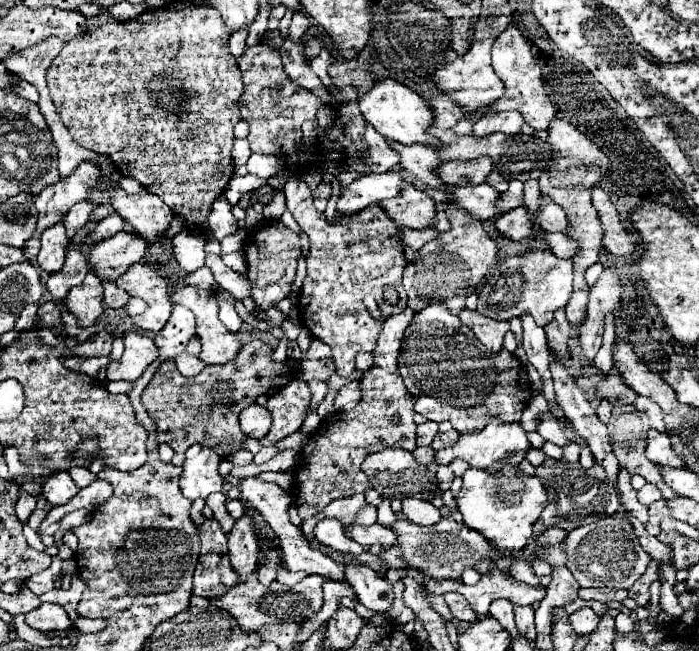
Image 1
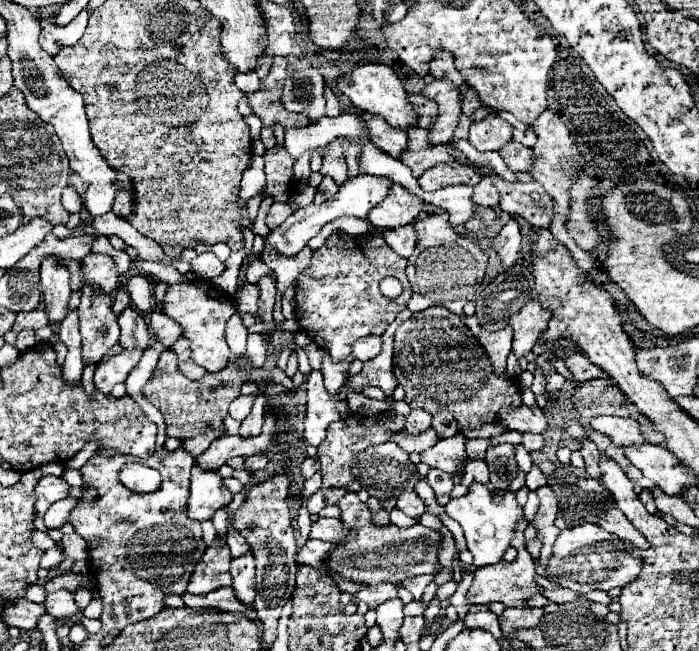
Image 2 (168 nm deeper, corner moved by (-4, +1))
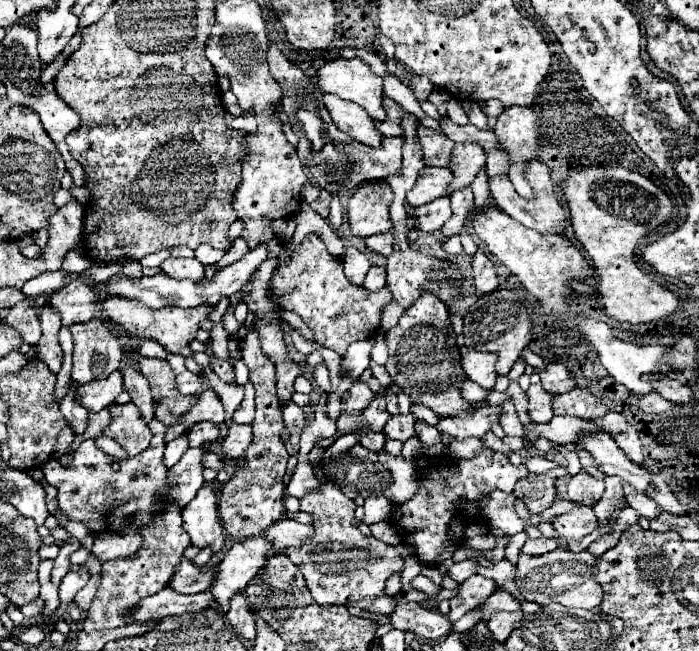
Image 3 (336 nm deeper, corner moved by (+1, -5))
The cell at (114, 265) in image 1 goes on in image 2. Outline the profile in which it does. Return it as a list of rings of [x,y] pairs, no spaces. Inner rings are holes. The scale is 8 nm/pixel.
[[[87,254],[83,258],[83,282],[93,290],[113,294],[119,288],[119,272],[111,256]]]

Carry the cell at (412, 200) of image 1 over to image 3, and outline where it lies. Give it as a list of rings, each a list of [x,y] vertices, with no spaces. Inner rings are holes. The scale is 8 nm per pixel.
[[[370,180],[348,200],[348,222],[352,234],[368,238],[392,228],[390,220],[392,192],[388,182]]]

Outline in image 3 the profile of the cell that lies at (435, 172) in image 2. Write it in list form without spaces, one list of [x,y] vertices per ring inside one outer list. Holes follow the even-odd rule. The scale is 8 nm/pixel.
[[[426,166],[420,172],[414,188],[406,194],[406,202],[414,208],[418,208],[422,204],[428,204],[428,202],[444,196],[448,192],[452,180],[454,180],[454,174],[450,172],[450,168]]]

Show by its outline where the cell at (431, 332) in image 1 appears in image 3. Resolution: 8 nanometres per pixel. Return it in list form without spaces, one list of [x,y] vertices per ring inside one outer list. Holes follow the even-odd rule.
[[[432,294],[420,296],[420,300],[416,300],[416,304],[412,304],[400,316],[398,324],[386,332],[386,340],[388,340],[388,348],[390,348],[386,370],[392,376],[392,380],[400,386],[400,390],[410,396],[412,404],[426,406],[440,416],[452,416],[458,412],[474,412],[474,410],[486,406],[486,402],[474,402],[472,404],[462,396],[462,384],[468,378],[462,372],[462,356],[460,356],[460,348],[456,344],[456,334],[454,334],[452,324],[450,324],[448,308],[436,296],[432,296]]]

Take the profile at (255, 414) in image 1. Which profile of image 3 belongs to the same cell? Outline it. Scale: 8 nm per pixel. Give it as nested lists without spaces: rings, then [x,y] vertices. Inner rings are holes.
[[[234,424],[230,426],[230,434],[222,444],[222,450],[228,458],[240,458],[252,442],[252,426],[250,424]]]

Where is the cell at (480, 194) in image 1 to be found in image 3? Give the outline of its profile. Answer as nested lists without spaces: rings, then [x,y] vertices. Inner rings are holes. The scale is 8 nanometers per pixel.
[[[446,196],[416,208],[418,228],[424,230],[424,232],[440,230],[450,216],[452,216],[452,208],[450,208],[450,198],[446,198]]]

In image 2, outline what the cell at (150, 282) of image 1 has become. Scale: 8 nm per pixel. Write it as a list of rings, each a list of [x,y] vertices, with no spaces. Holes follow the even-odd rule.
[[[161,312],[149,314],[149,322],[151,322],[151,328],[153,328],[155,338],[159,342],[165,342],[167,348],[171,348],[173,342],[177,342],[177,338],[181,336],[181,328],[177,326],[177,322],[173,322],[171,318],[167,318]]]

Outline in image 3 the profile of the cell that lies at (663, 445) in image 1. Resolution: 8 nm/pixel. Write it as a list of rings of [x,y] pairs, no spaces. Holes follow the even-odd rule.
[[[554,416],[546,424],[530,424],[530,426],[526,426],[526,442],[532,444],[536,436],[544,436],[544,438],[548,438],[552,442],[568,444],[568,442],[576,442],[578,434],[590,432],[590,430],[598,432],[602,428],[596,426],[592,420],[572,418],[572,416]]]

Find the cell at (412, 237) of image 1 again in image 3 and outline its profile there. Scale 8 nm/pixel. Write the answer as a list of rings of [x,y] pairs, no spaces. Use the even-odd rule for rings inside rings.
[[[386,232],[386,234],[376,234],[366,238],[366,246],[378,254],[390,256],[394,252],[394,232]]]

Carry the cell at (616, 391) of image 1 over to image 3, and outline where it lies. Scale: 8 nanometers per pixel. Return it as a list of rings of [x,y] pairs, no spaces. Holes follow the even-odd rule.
[[[574,388],[554,398],[554,414],[580,416],[580,418],[602,418],[608,408],[588,388]]]

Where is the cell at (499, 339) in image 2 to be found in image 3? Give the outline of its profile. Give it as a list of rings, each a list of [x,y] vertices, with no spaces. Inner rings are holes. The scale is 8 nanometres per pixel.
[[[464,334],[458,336],[458,344],[462,352],[462,368],[466,378],[480,384],[482,388],[494,388],[496,376],[498,376],[494,368],[498,362],[496,352],[478,352],[470,346],[464,346],[462,342],[464,342]]]

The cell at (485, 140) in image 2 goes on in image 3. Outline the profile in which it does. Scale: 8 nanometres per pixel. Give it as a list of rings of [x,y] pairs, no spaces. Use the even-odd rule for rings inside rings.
[[[476,142],[454,144],[450,170],[456,174],[456,182],[452,186],[452,192],[468,186],[480,172],[480,168],[484,168],[484,164],[486,164],[486,150],[480,144]]]

